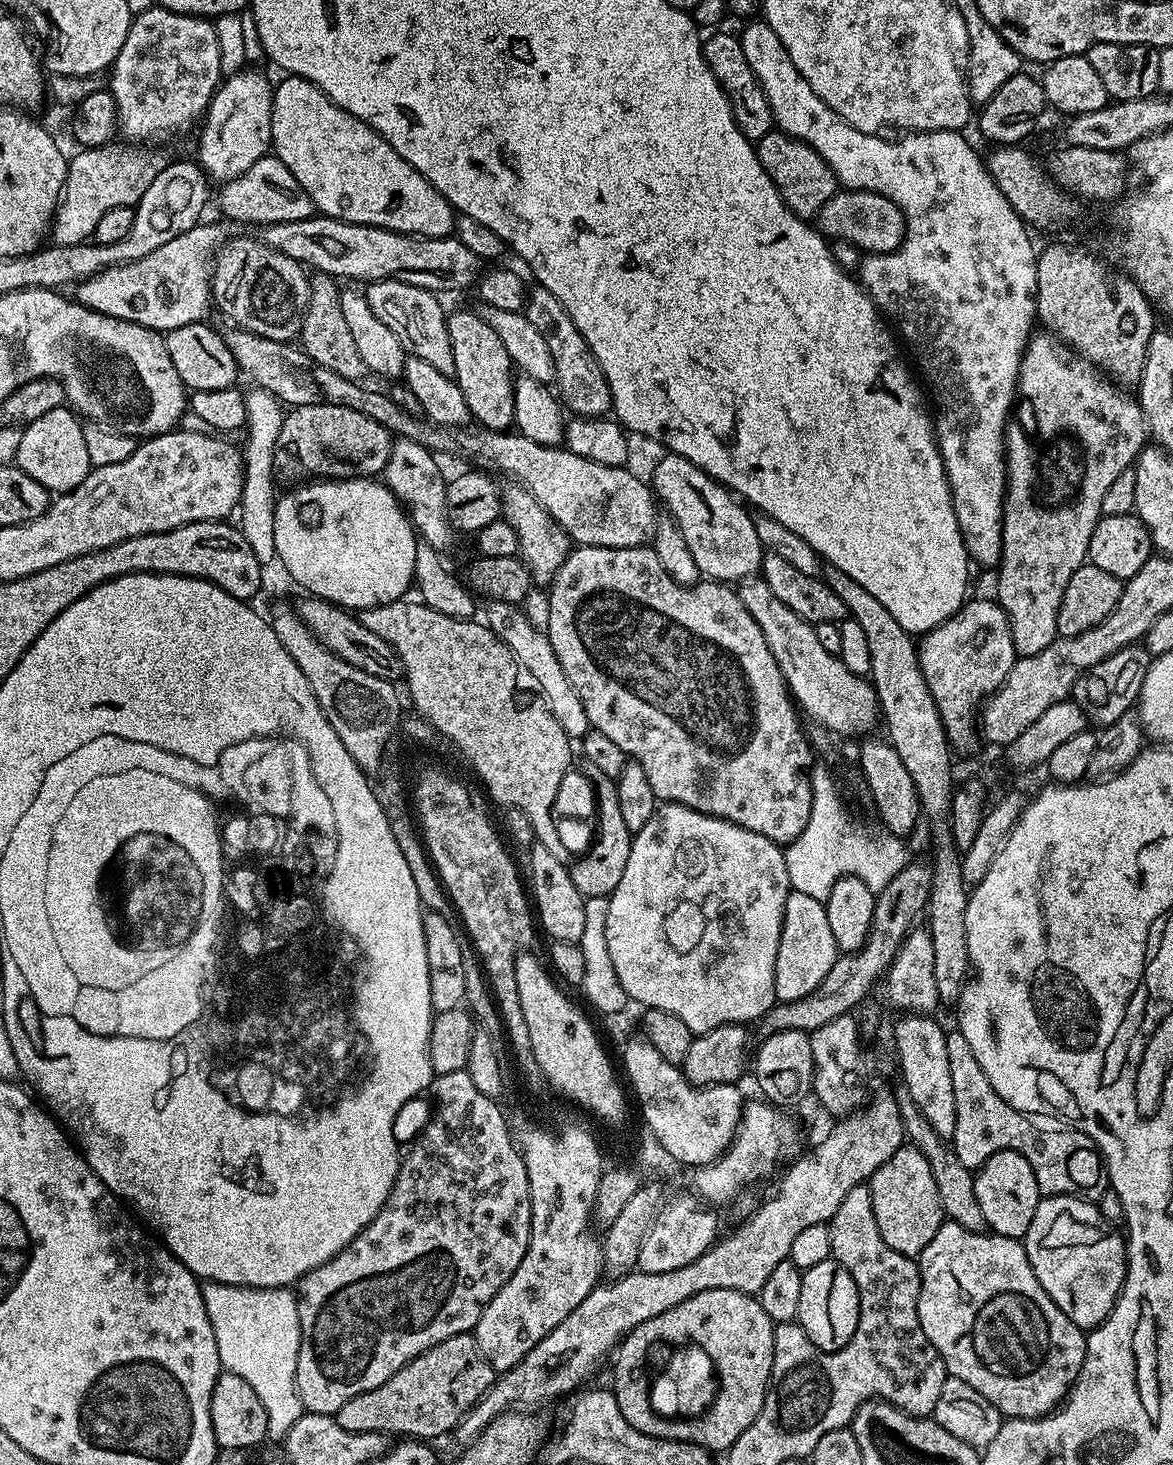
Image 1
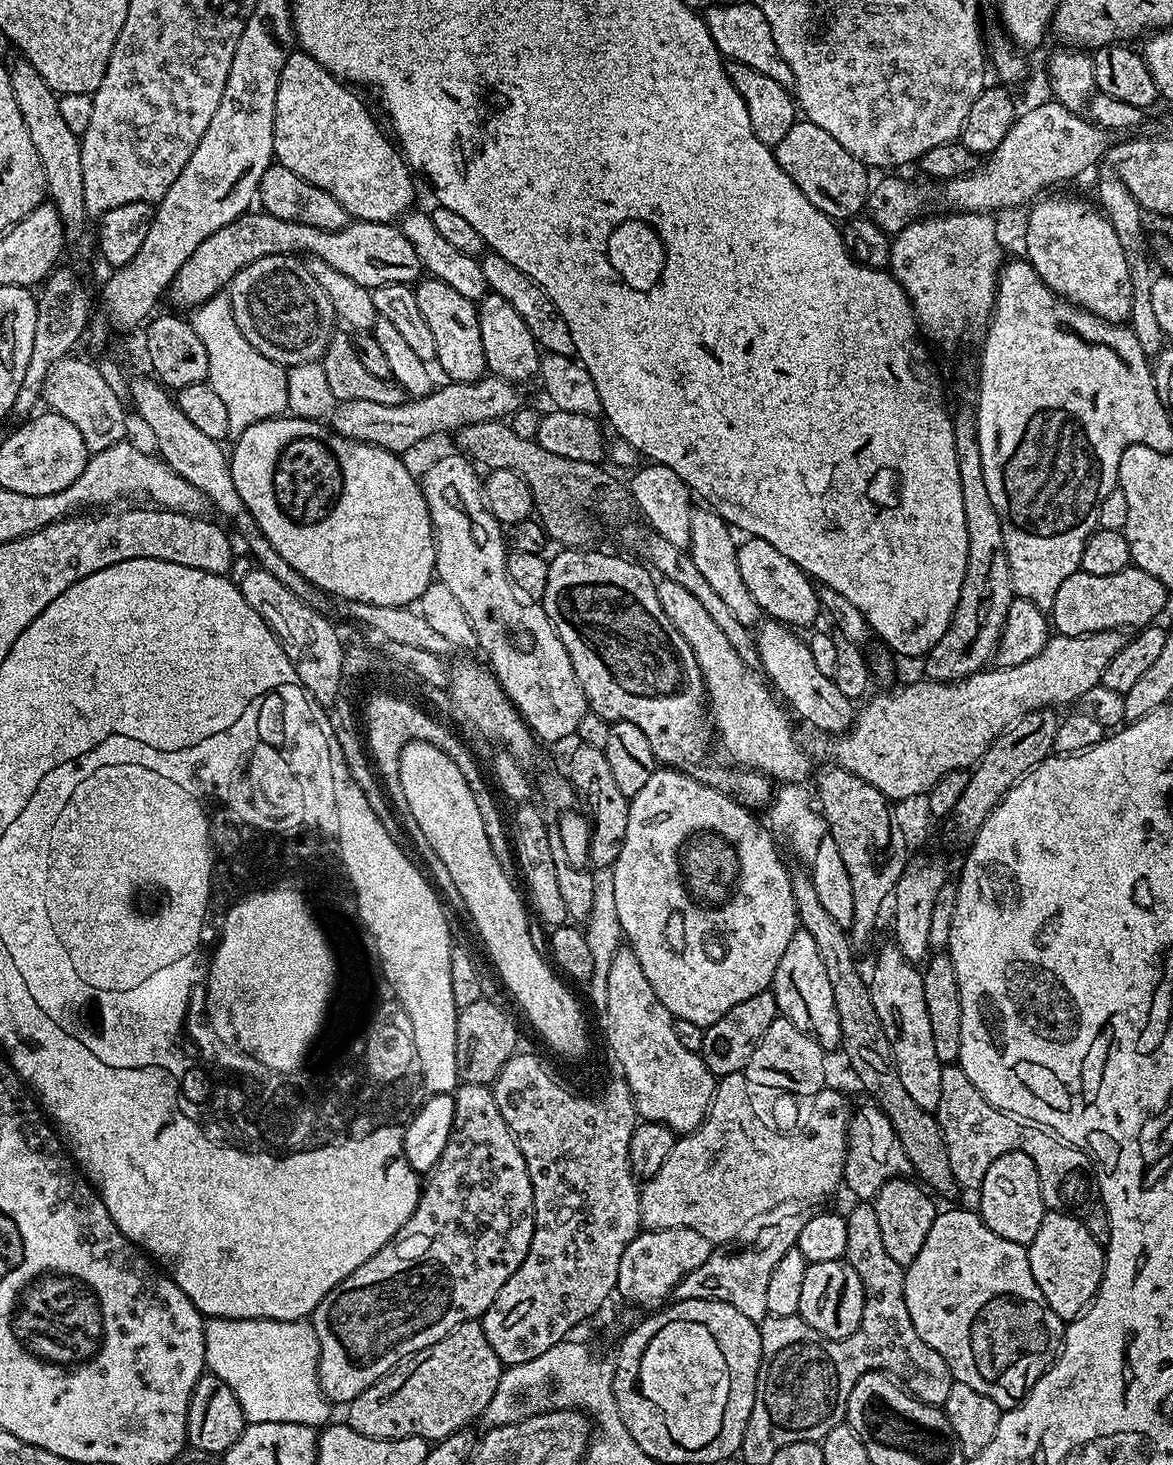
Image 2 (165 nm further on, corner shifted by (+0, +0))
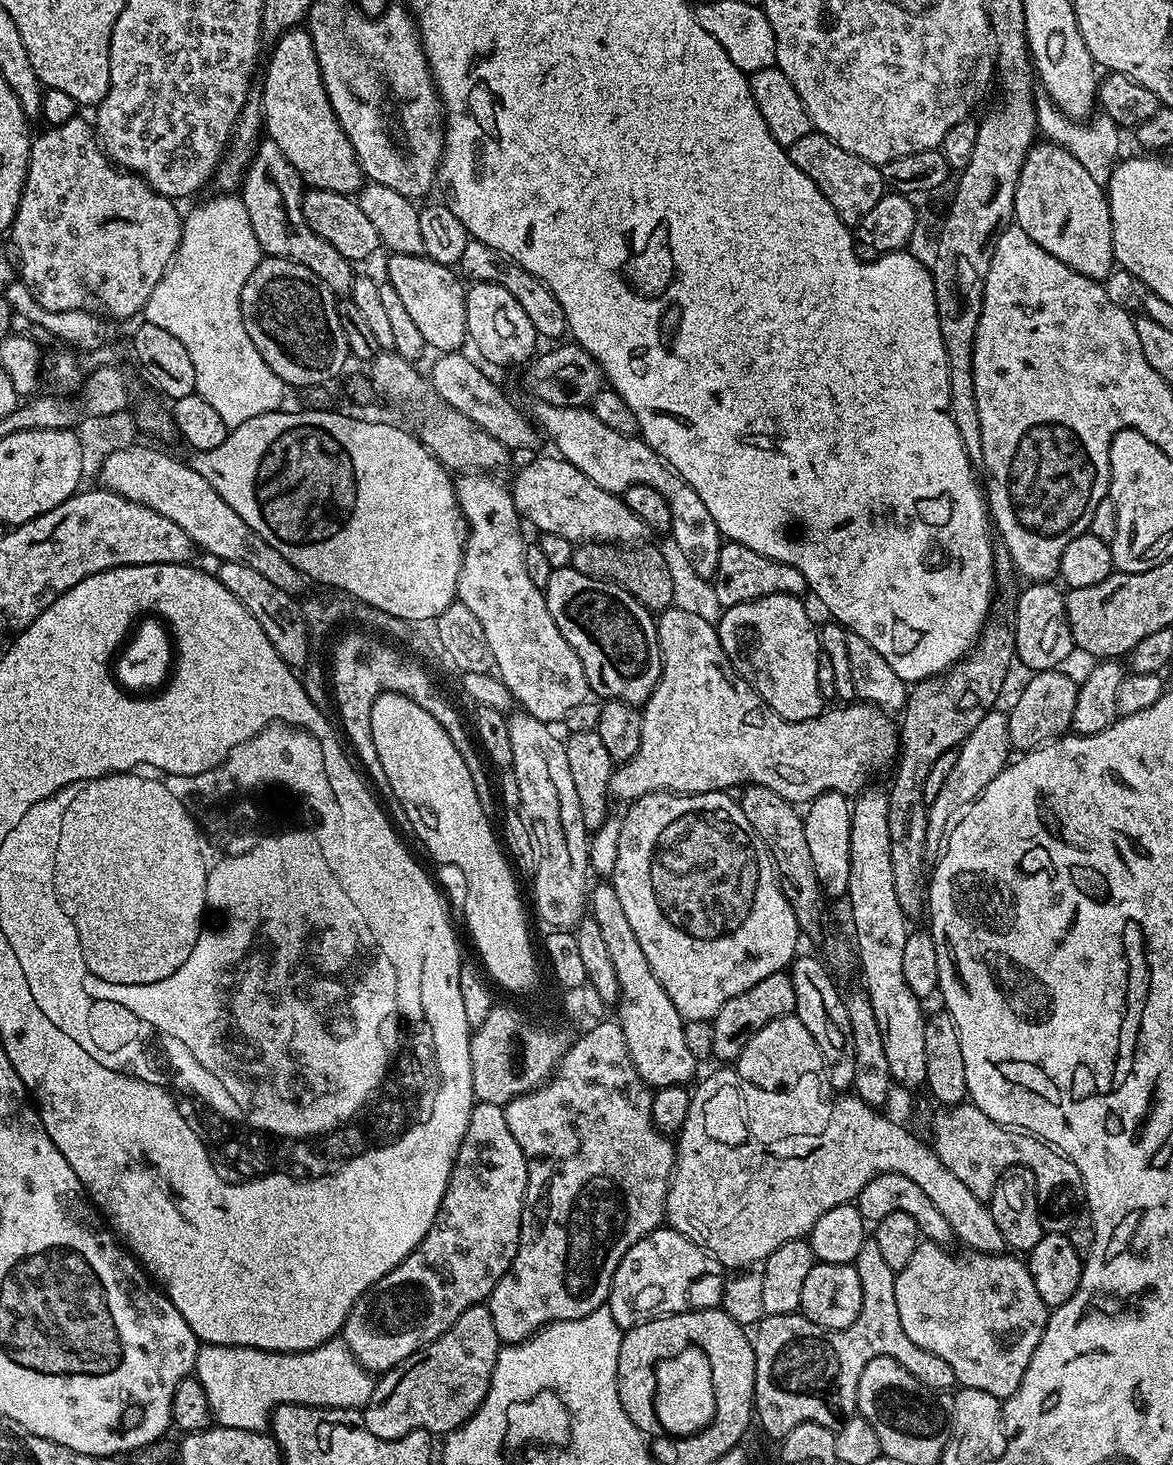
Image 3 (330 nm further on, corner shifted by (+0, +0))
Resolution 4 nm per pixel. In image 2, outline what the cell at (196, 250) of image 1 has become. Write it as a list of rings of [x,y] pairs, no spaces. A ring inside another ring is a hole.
[[[249,210],[234,222],[230,222],[230,226],[222,226],[222,230],[210,234],[210,238],[206,238],[198,246],[198,250],[194,250],[194,254],[190,254],[190,258],[186,258],[186,262],[182,262],[178,274],[172,279],[172,285],[168,287],[167,299],[172,299],[172,304],[176,307],[173,309],[194,309],[197,305],[206,303],[210,297],[221,295],[231,284],[234,274],[246,266],[250,266],[250,262],[258,262],[258,258],[266,258],[267,256],[286,256],[301,254],[300,252],[305,252],[305,257],[308,258],[314,256],[322,258],[322,262],[326,262],[326,266],[334,266],[334,270],[346,274],[346,278],[354,278],[354,282],[358,282],[358,286],[369,290],[381,288],[387,284],[412,286],[422,276],[420,259],[418,254],[414,254],[414,246],[395,223],[379,224],[373,220],[356,220],[347,224],[342,230],[331,232],[330,230],[322,230],[318,226],[300,224],[296,220],[274,218],[269,212],[263,210]]]

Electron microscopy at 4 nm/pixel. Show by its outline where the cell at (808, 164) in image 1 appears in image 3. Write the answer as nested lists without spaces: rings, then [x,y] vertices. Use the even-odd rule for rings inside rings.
[[[808,132],[806,138],[798,138],[798,142],[787,145],[786,151],[790,162],[794,162],[794,166],[798,166],[798,170],[802,170],[818,190],[822,190],[826,202],[834,206],[838,218],[842,218],[846,225],[859,224],[860,219],[876,205],[878,198],[886,194],[884,179],[877,165],[842,150],[842,146],[830,142],[830,138],[821,132]]]

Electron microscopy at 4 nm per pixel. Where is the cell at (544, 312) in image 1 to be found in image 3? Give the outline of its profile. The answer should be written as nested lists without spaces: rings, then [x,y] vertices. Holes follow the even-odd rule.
[[[469,239],[466,250],[462,253],[458,272],[465,281],[477,284],[482,282],[497,284],[502,286],[502,290],[506,290],[513,298],[518,298],[518,302],[522,302],[522,310],[526,310],[530,322],[534,322],[537,337],[544,339],[545,336],[546,339],[552,340],[548,342],[556,342],[563,337],[560,335],[568,332],[566,314],[562,314],[562,306],[556,295],[541,280],[534,278],[534,274],[530,274],[530,270],[518,266],[518,262],[514,262],[509,256],[504,256],[498,250],[486,246],[486,242]]]

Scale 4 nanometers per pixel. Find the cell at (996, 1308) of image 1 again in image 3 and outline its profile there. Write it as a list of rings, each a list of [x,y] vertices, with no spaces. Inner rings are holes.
[[[922,1242],[918,1250],[914,1250],[910,1262],[906,1262],[903,1270],[896,1273],[894,1299],[898,1301],[898,1318],[902,1318],[902,1330],[906,1330],[914,1346],[922,1346],[922,1350],[930,1350],[930,1354],[938,1354],[938,1358],[943,1358],[953,1368],[957,1385],[974,1390],[986,1390],[986,1394],[994,1394],[1001,1398],[1012,1396],[1026,1374],[1026,1366],[1030,1366],[1030,1358],[1034,1358],[1034,1350],[1038,1350],[1038,1342],[1042,1342],[1042,1334],[1048,1325],[1050,1309],[1042,1302],[1042,1297],[1038,1295],[1038,1286],[1034,1286],[1034,1278],[1030,1274],[1027,1263],[1019,1255],[964,1250],[961,1251],[961,1256],[955,1256],[948,1251],[952,1250],[943,1244]]]

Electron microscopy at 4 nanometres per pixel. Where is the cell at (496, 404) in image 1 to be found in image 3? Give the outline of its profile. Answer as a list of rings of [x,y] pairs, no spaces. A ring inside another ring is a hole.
[[[397,252],[387,258],[386,282],[394,286],[398,298],[402,298],[410,318],[422,333],[425,345],[429,349],[437,348],[435,351],[440,354],[463,349],[468,340],[468,327],[464,301],[466,288],[461,277],[451,267],[440,265],[428,255],[411,256]]]

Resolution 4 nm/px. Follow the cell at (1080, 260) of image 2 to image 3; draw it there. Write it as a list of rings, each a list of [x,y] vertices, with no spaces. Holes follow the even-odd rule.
[[[1033,143],[1018,178],[1012,211],[1015,227],[1026,230],[1046,254],[1066,262],[1070,270],[1097,282],[1107,281],[1116,264],[1112,249],[1112,219],[1105,189],[1060,145]]]

